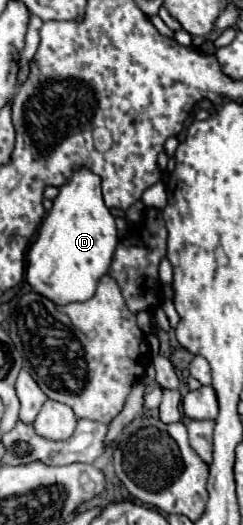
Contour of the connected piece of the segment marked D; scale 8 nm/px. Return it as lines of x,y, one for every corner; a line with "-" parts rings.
87,167
73,171
69,183
59,187
53,209
41,223
39,235
27,255
25,279
33,291
57,305
87,301
93,297
97,281
107,273
117,247
117,229
101,193
101,177

